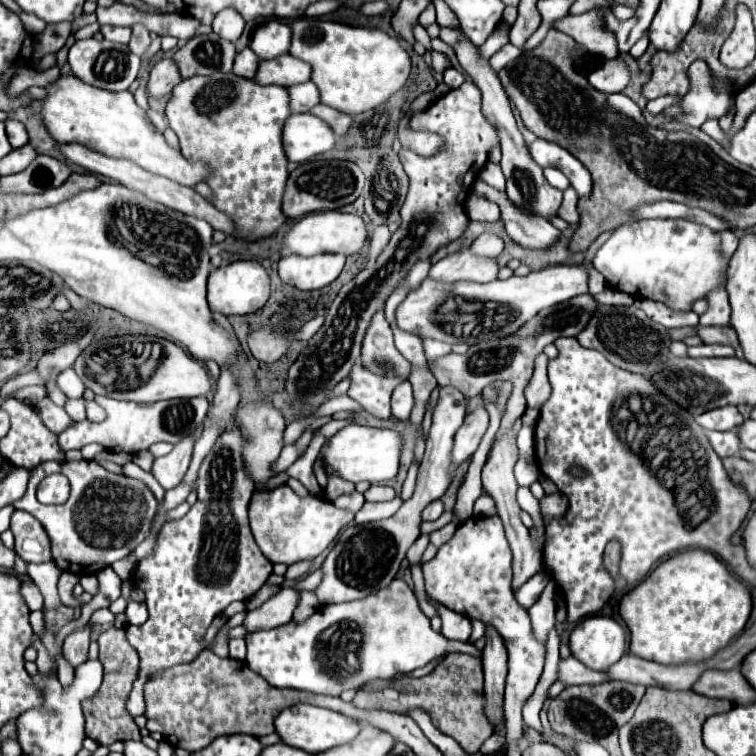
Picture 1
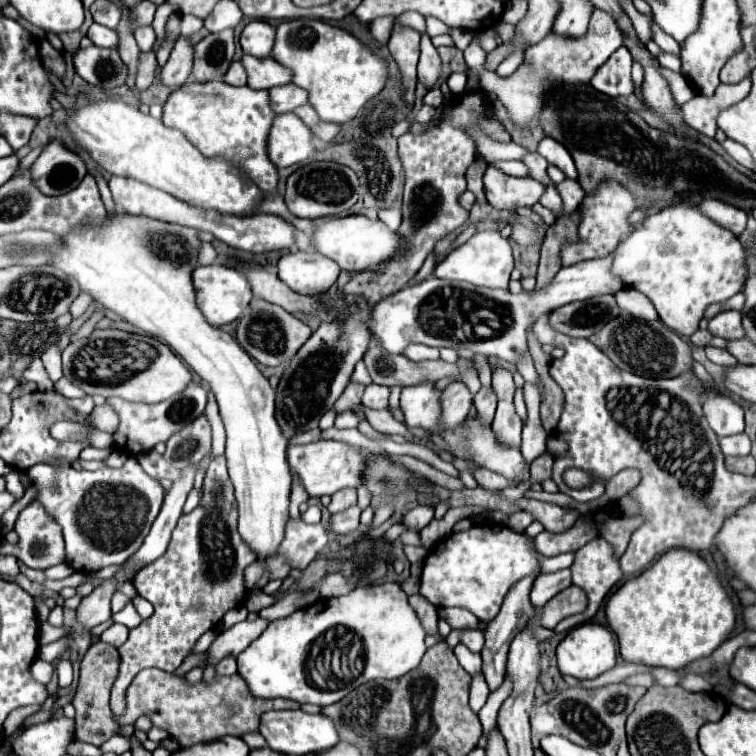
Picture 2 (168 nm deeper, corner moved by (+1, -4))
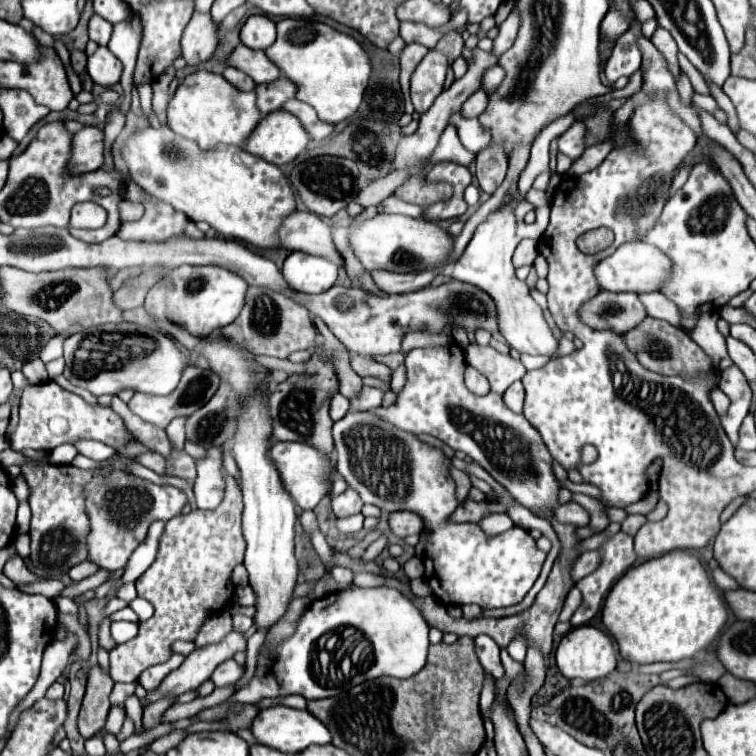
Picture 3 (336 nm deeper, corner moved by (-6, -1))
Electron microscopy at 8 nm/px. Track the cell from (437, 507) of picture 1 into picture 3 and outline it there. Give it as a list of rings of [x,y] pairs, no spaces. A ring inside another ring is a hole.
[[[399,511],[399,513],[389,513],[387,515],[389,527],[393,531],[393,535],[397,537],[409,537],[409,535],[419,535],[423,531],[423,521],[419,519],[419,515],[411,513],[411,511]]]

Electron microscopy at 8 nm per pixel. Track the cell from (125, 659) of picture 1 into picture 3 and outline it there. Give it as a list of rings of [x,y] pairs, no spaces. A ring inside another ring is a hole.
[[[97,665],[89,671],[87,693],[79,713],[79,733],[83,739],[89,739],[105,727],[109,713],[109,693],[113,689],[113,679]]]

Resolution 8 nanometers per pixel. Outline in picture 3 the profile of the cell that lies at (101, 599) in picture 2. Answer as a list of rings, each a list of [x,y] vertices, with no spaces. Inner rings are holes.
[[[163,521],[159,523],[153,523],[147,531],[147,537],[145,541],[135,549],[135,553],[131,555],[129,563],[125,565],[125,573],[121,577],[121,583],[127,583],[127,581],[137,581],[139,575],[155,561],[155,555],[157,555],[157,545],[159,545],[159,535],[163,533]]]

